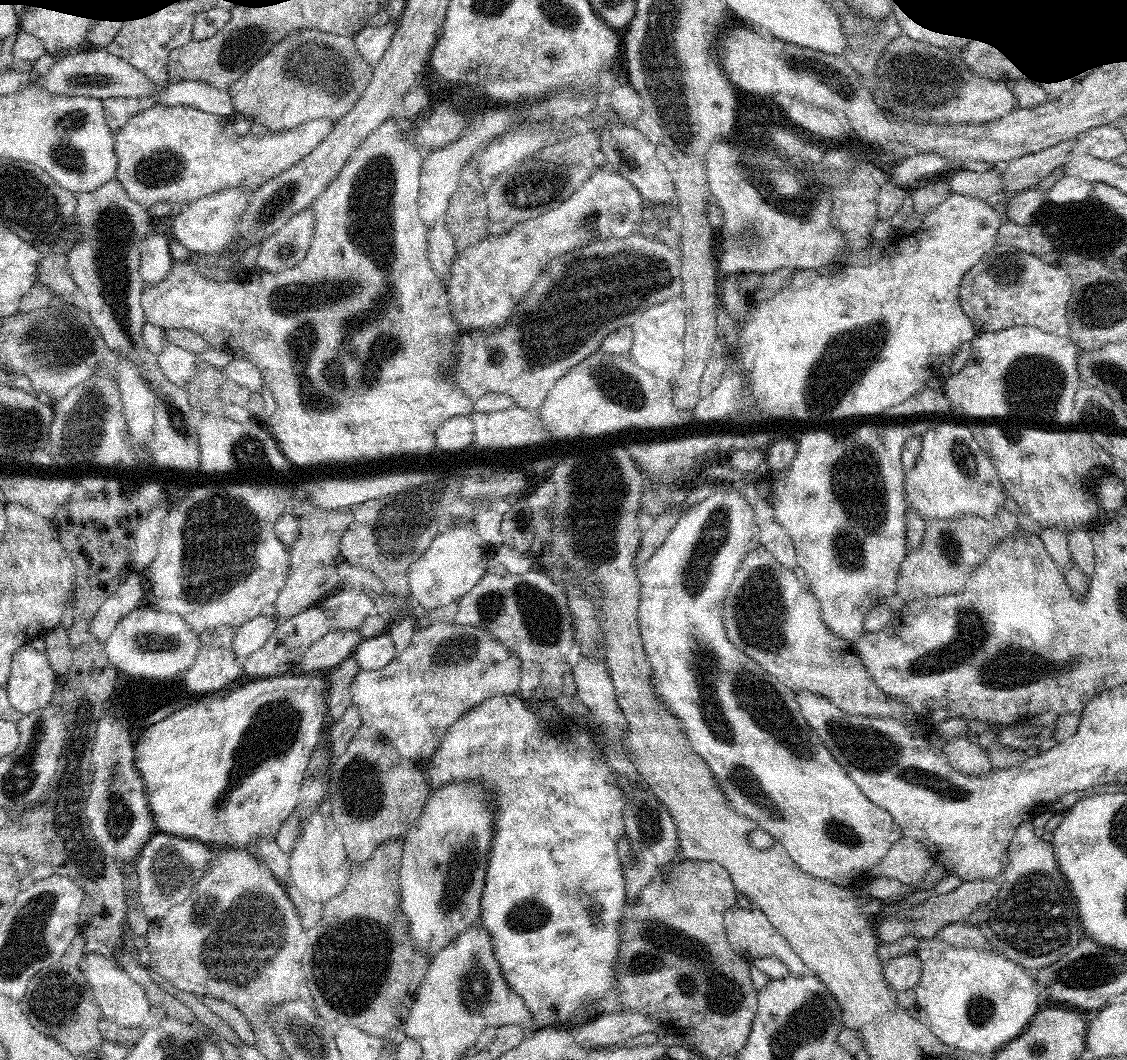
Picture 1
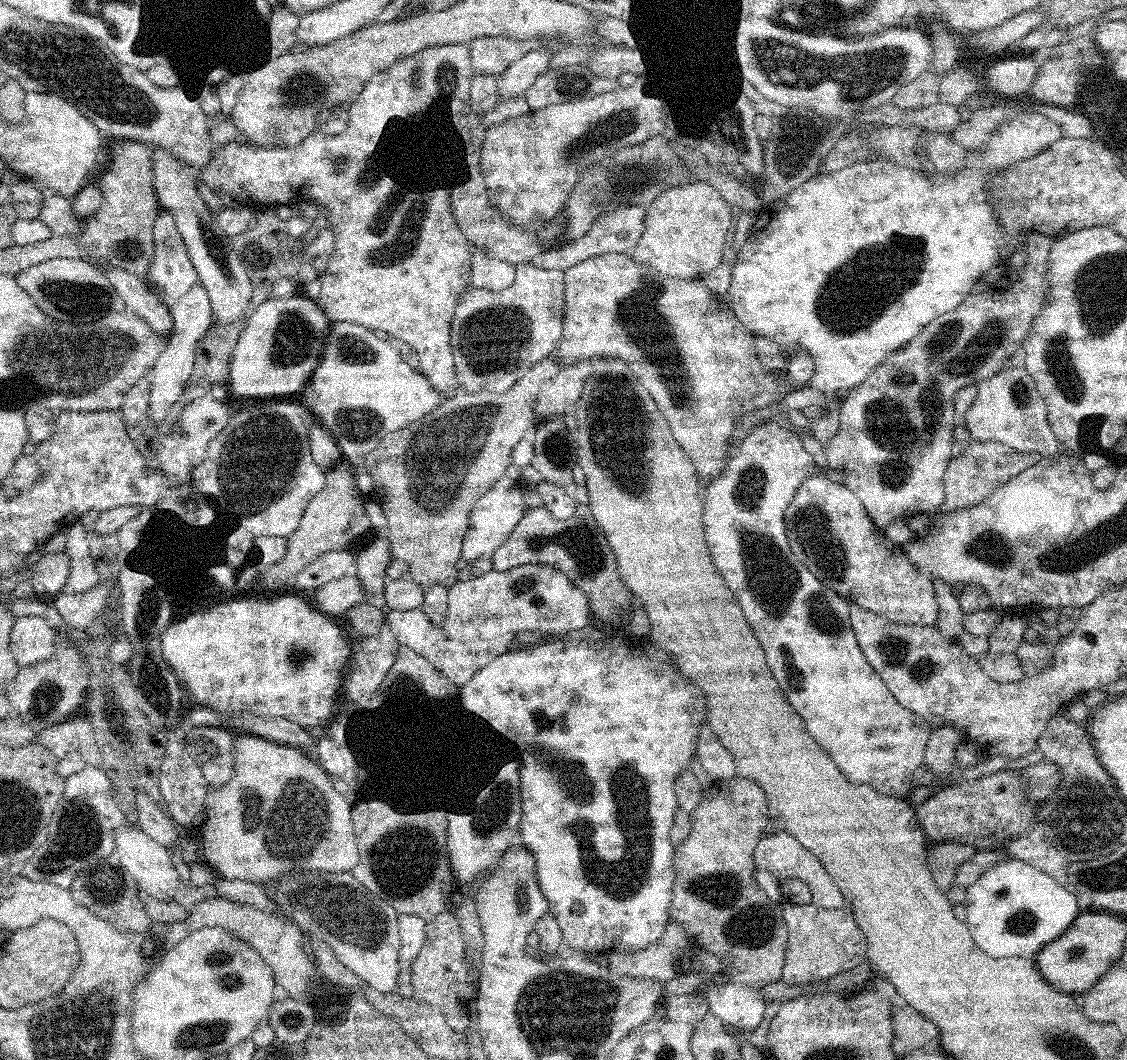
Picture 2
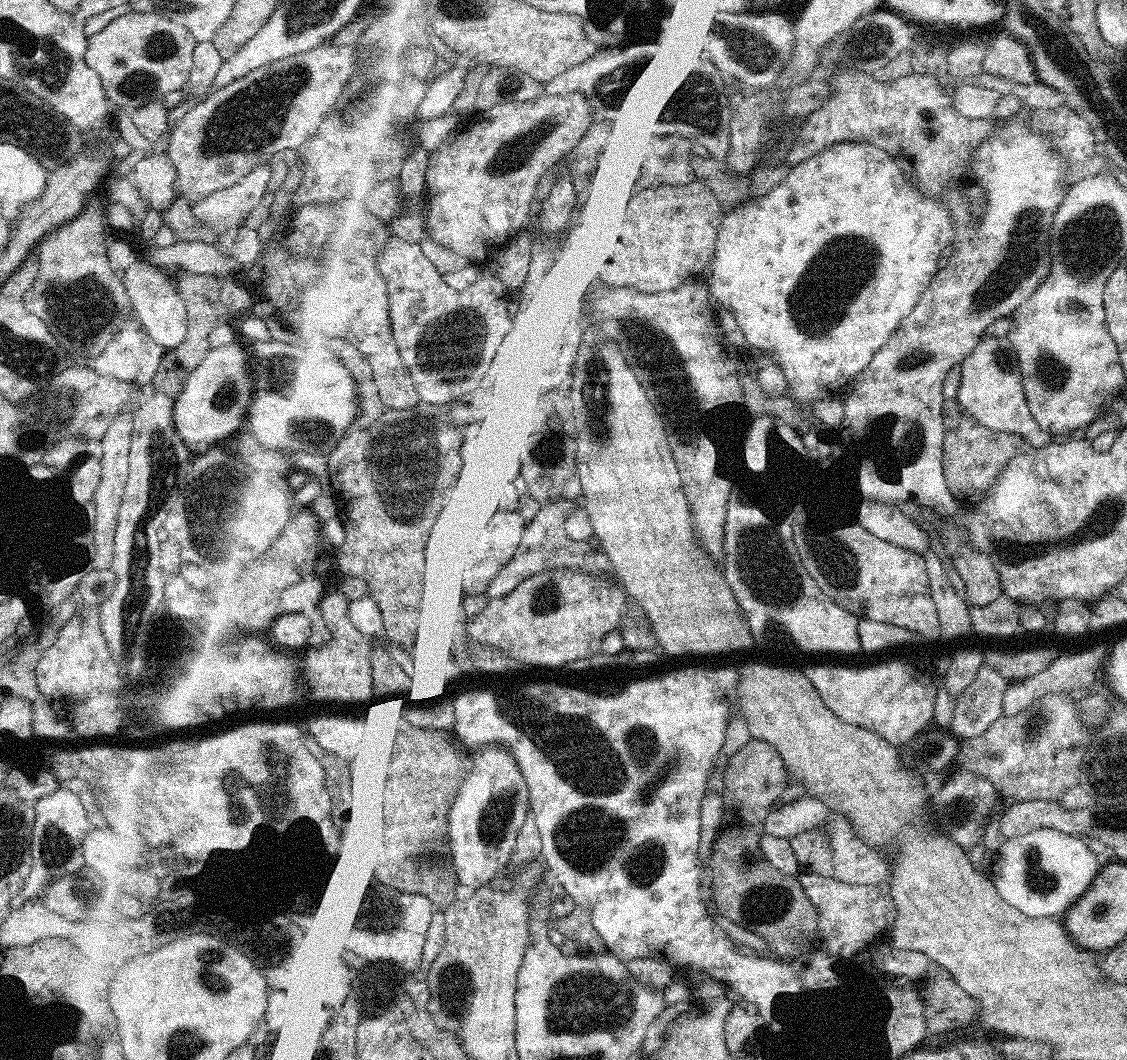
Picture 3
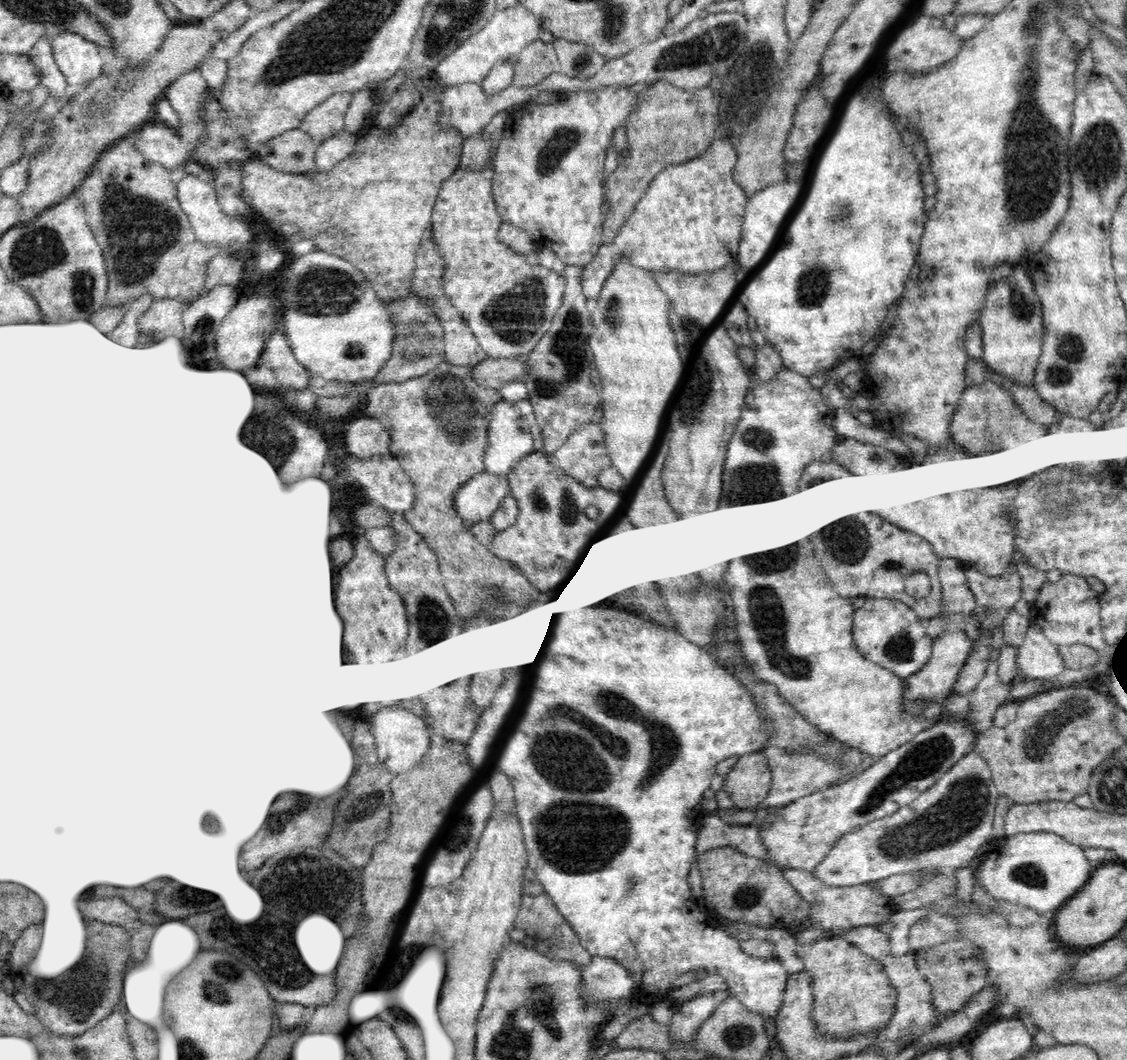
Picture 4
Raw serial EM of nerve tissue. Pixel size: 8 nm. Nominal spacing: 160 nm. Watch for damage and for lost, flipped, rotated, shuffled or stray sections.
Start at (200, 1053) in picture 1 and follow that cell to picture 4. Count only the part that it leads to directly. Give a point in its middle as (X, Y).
(195, 1020)

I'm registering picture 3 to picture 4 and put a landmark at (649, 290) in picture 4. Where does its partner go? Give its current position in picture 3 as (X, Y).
(622, 329)

